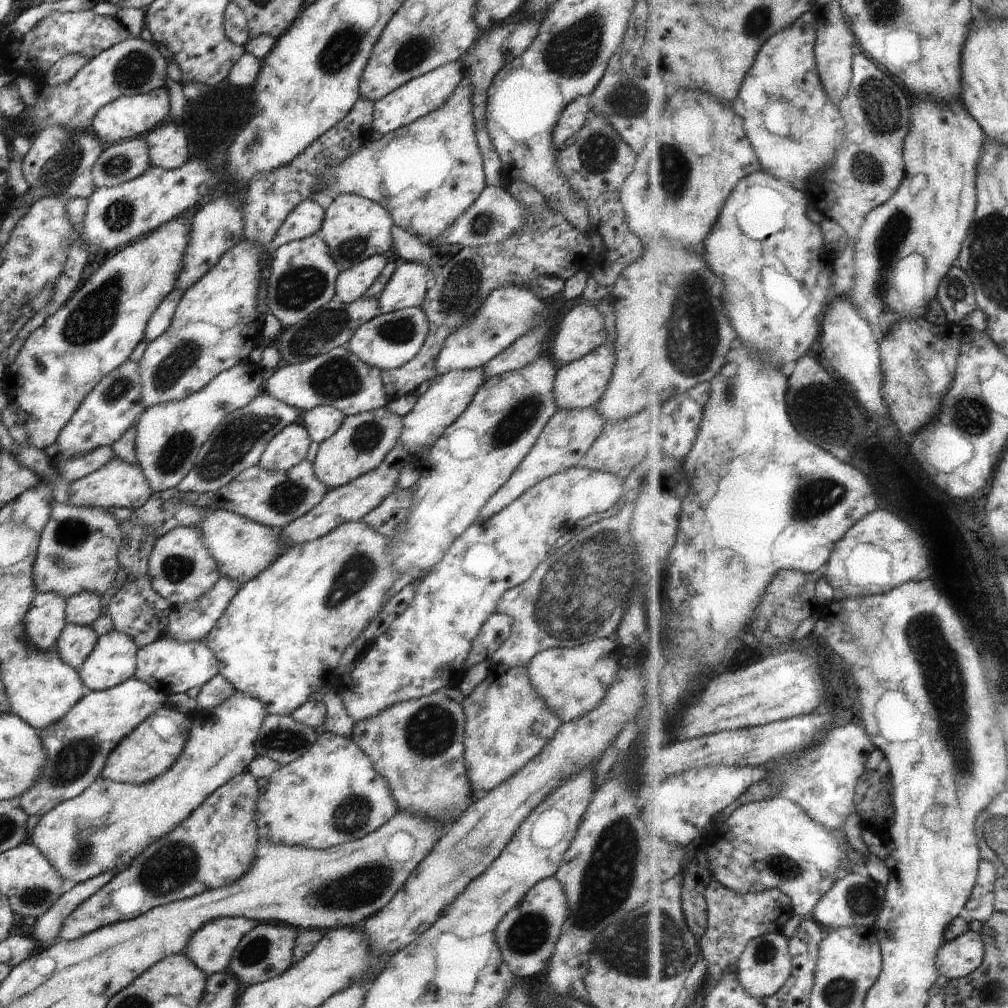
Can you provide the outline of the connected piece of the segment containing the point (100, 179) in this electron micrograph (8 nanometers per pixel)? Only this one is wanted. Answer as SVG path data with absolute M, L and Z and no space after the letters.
M134 137L106 145L92 167L98 187L113 187L144 174L151 160L145 137Z

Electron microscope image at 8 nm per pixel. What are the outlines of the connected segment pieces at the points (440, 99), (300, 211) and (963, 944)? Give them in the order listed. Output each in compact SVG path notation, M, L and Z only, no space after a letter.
M458 60L409 80L404 86L393 90L388 96L373 103L373 119L371 122L373 130L378 130L380 134L385 135L430 114L446 102L452 91L460 84L463 74L462 62Z
M312 199L303 200L285 218L273 238L272 251L280 245L318 234L325 210Z
M968 931L953 941L946 941L937 958L942 975L949 979L967 977L984 964L987 944L982 932Z

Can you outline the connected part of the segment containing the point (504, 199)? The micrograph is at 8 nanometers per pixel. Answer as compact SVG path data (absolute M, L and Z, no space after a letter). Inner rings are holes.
M484 187L480 196L446 230L432 240L426 240L430 246L440 248L444 244L460 244L464 248L479 247L482 244L502 242L514 233L519 233L527 221L527 213L522 205L502 187Z

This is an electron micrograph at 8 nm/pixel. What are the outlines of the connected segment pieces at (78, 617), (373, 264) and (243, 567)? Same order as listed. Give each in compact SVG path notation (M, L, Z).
M80 593L66 599L66 622L78 626L92 626L102 615L100 597L94 593Z
M372 255L361 263L340 271L336 283L335 296L344 304L362 299L364 292L374 284L388 261L384 255Z
M210 506L206 510L207 515L204 517L204 522L198 528L203 534L206 546L216 559L221 577L229 578L242 586L256 578L288 550L279 529L264 526L226 509Z

